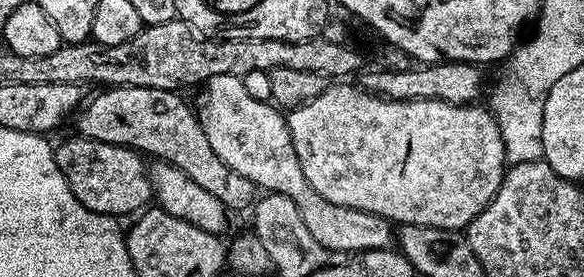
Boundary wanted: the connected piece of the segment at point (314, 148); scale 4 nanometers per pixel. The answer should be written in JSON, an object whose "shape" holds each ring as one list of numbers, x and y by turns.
{"shape":[[332,83,314,99,305,105,291,110,287,114,290,139,297,152,298,161,305,176,306,183,314,187,324,200,341,204,342,207,357,208,358,211,372,212,385,220,402,225,425,225,426,227,442,227,443,229,463,230,476,216,494,199,498,187,506,172,506,158,499,124,493,114,480,103,470,105,455,105,438,99,418,99,416,101,395,101,389,97,381,97,379,93,370,93,359,84]]}

